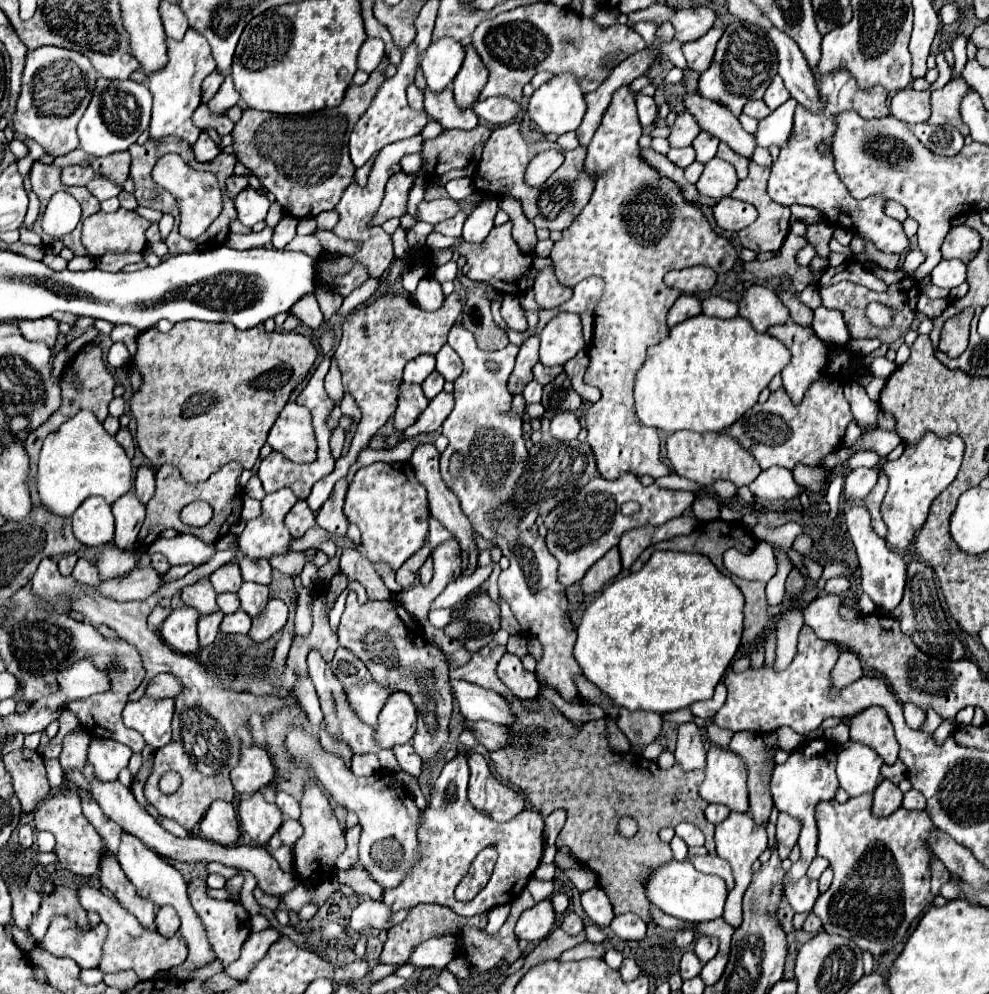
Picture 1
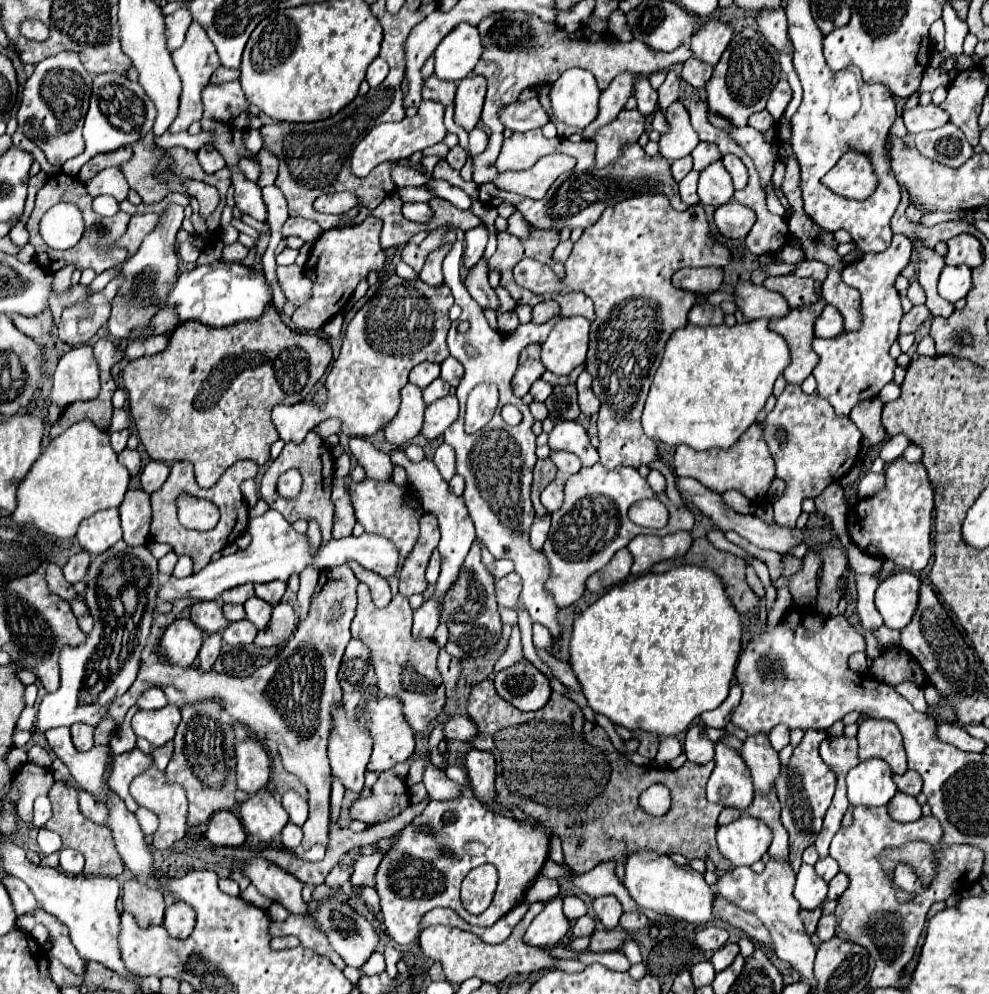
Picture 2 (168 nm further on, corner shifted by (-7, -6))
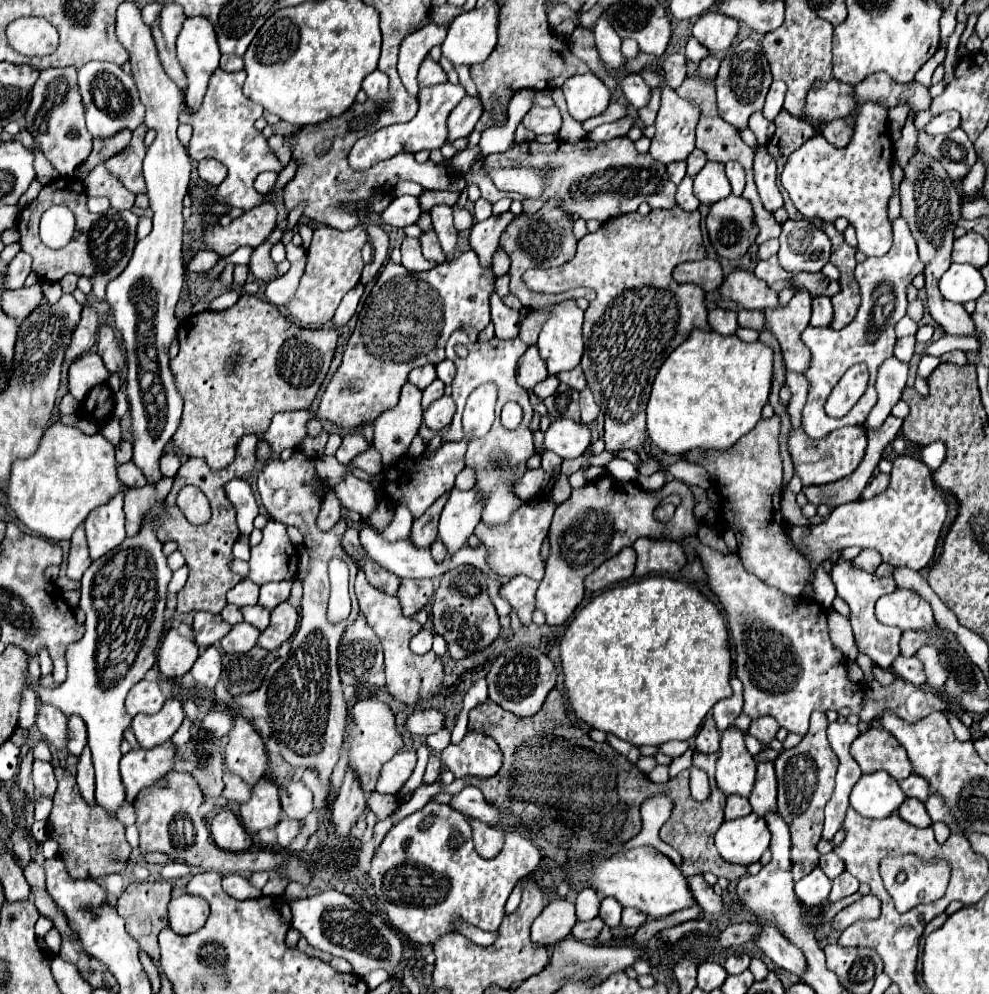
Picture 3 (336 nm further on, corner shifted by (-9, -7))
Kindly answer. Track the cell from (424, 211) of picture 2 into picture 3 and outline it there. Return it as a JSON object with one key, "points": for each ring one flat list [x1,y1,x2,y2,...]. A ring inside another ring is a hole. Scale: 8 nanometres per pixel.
{"points":[[412,195,396,197,396,199,380,213,382,223,392,225,392,227,412,225,412,223,416,223,418,217,420,217,420,205,418,205,418,199,412,197]]}

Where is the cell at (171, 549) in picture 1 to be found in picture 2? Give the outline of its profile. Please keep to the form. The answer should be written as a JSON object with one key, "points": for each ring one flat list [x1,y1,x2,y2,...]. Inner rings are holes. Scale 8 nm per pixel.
{"points":[[184,554,184,556,180,556,180,558,178,558,178,564,176,564,176,568,174,568,172,576,184,578,184,576,188,576,188,574,192,574,192,558]]}

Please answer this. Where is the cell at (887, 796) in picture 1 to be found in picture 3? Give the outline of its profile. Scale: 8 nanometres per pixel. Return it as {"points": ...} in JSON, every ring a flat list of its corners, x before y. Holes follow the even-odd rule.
{"points":[[906,799,902,803,902,807,898,809,898,815,906,823,910,823,914,827,930,827,932,825,932,821,930,821,930,817,926,813,926,807,924,807,924,803,920,799]]}

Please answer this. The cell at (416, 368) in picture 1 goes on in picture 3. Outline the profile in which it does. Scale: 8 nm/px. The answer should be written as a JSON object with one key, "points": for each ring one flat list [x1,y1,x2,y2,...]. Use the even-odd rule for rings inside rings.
{"points":[[434,365,416,367,416,369,412,369,410,375,408,375,408,381,414,383,414,385,418,385,420,389,426,389,434,379,436,379,436,369,434,369]]}

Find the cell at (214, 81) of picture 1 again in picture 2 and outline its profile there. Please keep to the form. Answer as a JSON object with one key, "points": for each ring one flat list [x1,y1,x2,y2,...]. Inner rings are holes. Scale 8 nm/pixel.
{"points":[[220,66,220,68,218,68,214,74,212,74,212,78,210,78,210,84,234,82,234,80,238,80,238,76,240,76,240,70,228,70,228,68]]}

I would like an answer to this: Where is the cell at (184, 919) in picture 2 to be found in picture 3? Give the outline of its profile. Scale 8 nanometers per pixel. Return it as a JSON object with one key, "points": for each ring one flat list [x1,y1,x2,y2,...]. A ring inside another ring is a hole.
{"points":[[188,893,174,897,168,905,170,929,180,935,190,935,206,923,208,913,210,913,210,907,204,897,188,895]]}

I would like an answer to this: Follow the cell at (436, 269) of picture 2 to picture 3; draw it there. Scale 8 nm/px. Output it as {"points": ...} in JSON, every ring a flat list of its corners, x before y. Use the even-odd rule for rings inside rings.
{"points":[[430,229,428,233,420,235,420,245,422,245,422,253,424,253,426,259,434,259,438,263,442,263,446,259,446,255,442,253,442,247,440,247,440,241,438,241,434,229]]}

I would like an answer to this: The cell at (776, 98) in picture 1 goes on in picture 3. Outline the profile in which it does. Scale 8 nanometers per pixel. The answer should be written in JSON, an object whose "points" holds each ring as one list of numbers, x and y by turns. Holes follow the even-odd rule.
{"points":[[772,81,770,91,768,91,768,95,766,95,764,111,762,111,768,121,772,121,772,119,780,113,782,103,784,103,784,93,786,93,786,83,782,83,782,81]]}

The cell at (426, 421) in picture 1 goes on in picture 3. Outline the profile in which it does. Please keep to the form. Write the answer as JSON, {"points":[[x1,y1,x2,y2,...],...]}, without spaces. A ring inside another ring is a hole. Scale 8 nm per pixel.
{"points":[[444,395,442,399,434,401,434,403,424,411,424,421,426,421,426,425,428,425,430,429,442,431,444,427,450,425,450,419,454,417,454,411,456,411,456,407,454,407,452,397]]}

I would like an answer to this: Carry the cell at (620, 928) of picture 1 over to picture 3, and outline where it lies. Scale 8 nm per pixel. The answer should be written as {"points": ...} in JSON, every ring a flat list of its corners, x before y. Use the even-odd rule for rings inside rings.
{"points":[[626,907,624,911,622,911,622,925,624,927,640,927,642,923,646,923,646,915,642,913,642,911,638,911,638,909,630,909,630,907]]}

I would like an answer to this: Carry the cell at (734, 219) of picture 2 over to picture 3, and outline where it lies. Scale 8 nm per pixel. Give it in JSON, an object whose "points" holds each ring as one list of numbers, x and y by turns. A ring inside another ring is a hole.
{"points":[[728,195,710,207,706,229,712,249,730,261,740,259,758,235,750,203,736,195]]}

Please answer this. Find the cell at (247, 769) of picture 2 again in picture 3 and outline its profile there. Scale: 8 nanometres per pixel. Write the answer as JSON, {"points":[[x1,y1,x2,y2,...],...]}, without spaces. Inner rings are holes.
{"points":[[240,715,234,717,228,737,230,741,226,745,226,765,248,785,258,783,268,767,268,755,262,737]]}

